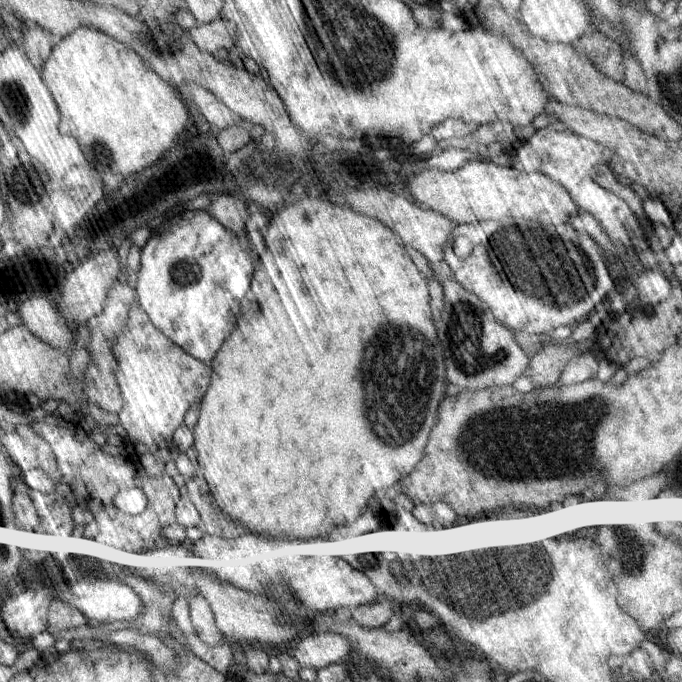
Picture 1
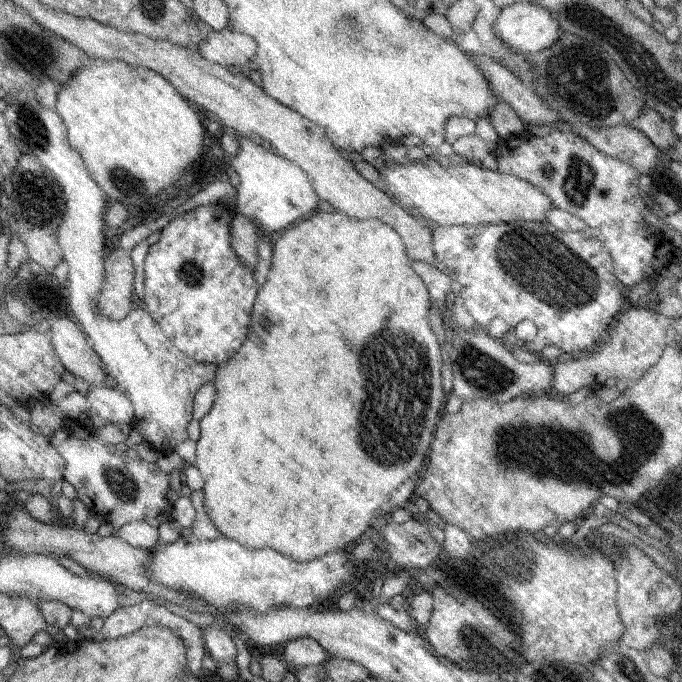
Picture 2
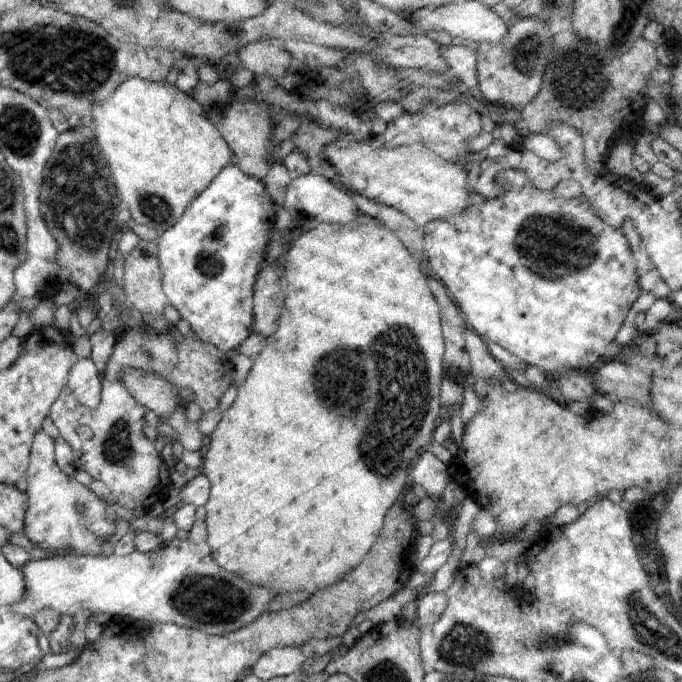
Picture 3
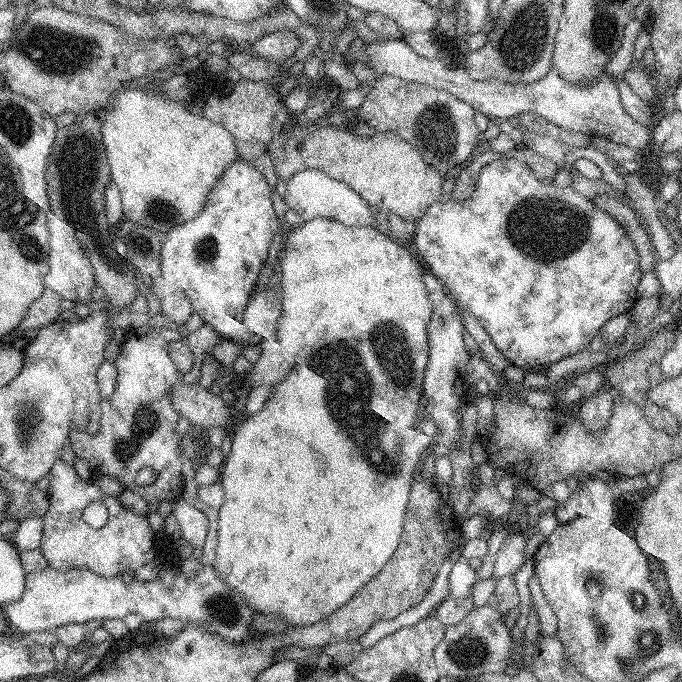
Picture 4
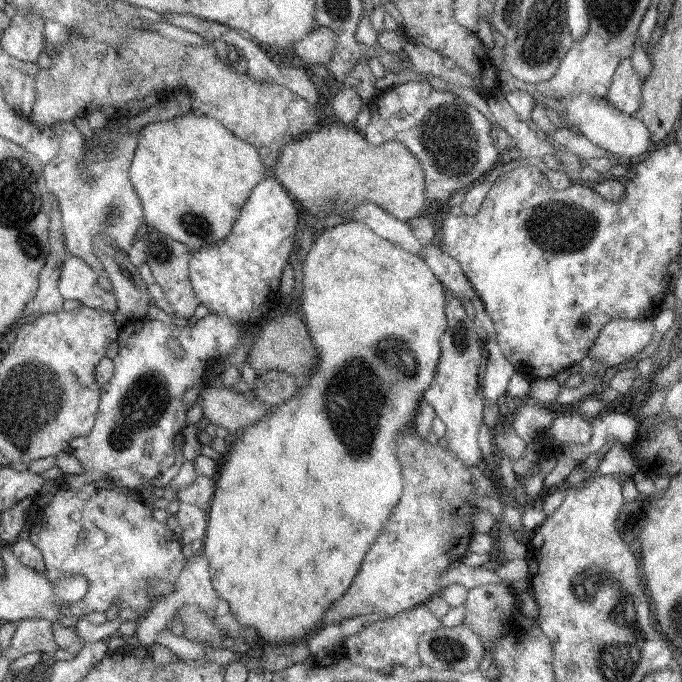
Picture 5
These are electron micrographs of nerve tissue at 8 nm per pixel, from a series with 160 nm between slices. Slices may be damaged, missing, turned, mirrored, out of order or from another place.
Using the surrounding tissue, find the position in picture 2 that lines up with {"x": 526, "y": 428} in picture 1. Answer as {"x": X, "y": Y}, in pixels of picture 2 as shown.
{"x": 526, "y": 440}

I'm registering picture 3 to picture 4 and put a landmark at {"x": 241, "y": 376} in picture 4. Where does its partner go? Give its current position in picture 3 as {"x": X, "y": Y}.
{"x": 230, "y": 370}

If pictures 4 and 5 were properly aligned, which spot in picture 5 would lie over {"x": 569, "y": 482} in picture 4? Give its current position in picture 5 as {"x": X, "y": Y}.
{"x": 580, "y": 488}

